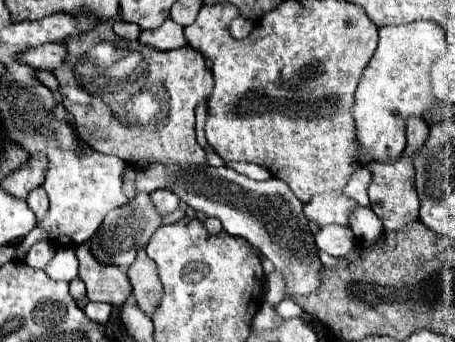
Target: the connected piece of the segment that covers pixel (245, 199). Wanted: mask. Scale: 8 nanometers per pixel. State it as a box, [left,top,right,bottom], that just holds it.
[135,164,321,298]

